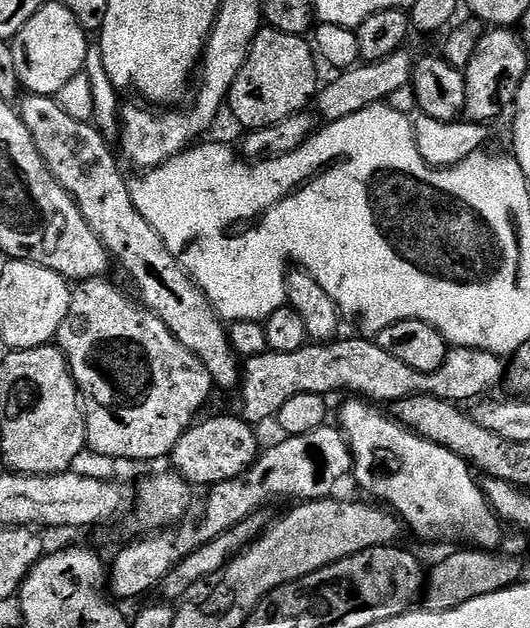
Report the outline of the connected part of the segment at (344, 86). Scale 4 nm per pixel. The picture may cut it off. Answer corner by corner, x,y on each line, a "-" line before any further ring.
402,47
397,52
387,55
387,59
358,63
344,71
329,86
322,88
315,98
315,109
321,112
322,122
347,119
347,115
355,115
355,111
363,111
372,105
388,102
395,91
410,88
413,79
415,57
408,53
408,48

